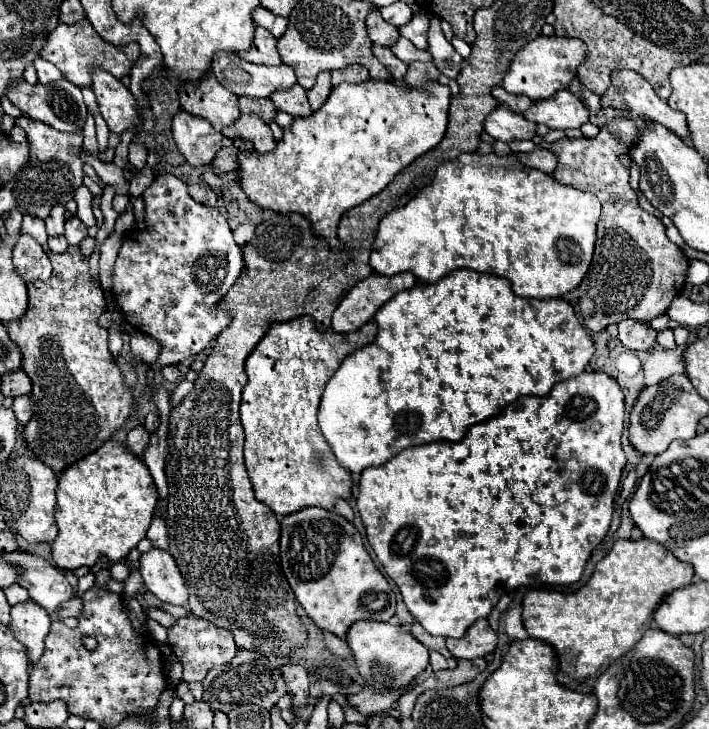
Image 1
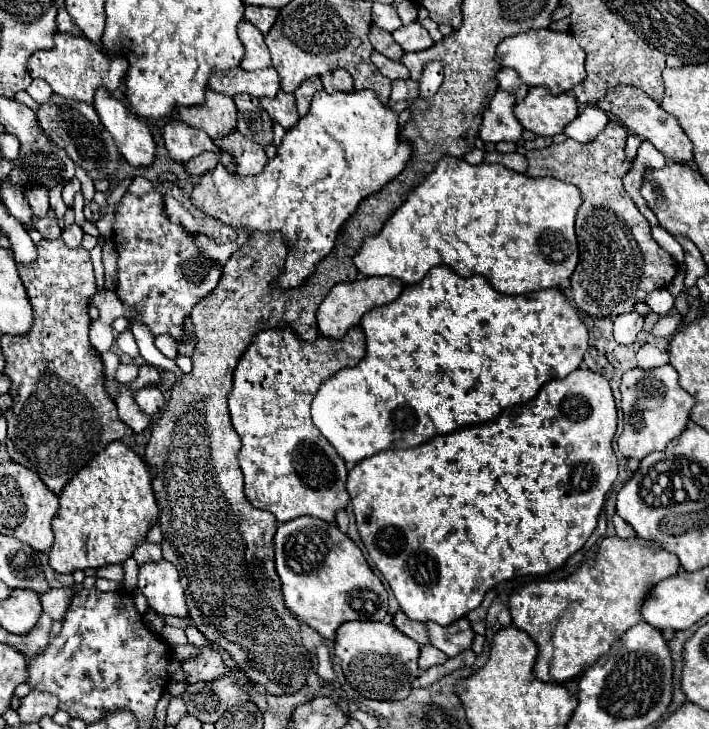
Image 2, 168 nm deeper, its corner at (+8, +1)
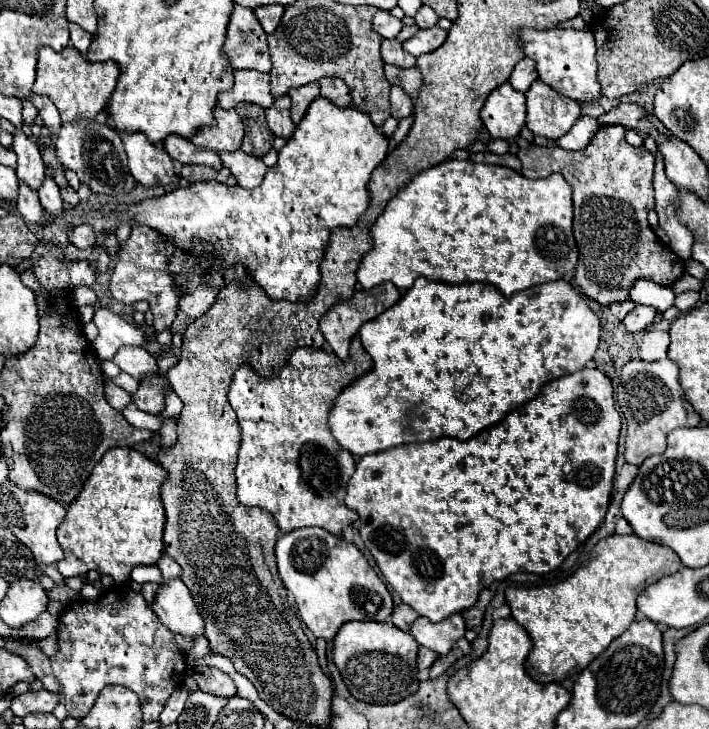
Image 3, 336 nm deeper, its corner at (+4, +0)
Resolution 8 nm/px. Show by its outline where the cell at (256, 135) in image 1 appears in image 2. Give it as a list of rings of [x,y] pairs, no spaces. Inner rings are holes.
[[[239,131],[229,133],[227,137],[221,137],[215,141],[215,145],[223,151],[233,153],[235,161],[237,161],[237,175],[255,175],[263,169],[263,165],[267,163],[267,155],[265,155],[265,147],[255,143],[253,139],[241,135]]]

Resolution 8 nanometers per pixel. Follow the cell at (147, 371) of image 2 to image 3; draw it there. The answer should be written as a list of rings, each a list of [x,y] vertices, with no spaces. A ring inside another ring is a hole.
[[[123,346],[118,350],[112,360],[117,360],[117,364],[121,366],[121,370],[123,372],[129,372],[139,382],[141,382],[143,374],[147,376],[147,374],[155,374],[157,372],[157,362],[155,362],[155,358],[145,348]]]

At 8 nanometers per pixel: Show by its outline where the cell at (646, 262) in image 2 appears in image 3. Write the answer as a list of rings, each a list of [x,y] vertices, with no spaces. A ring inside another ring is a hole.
[[[619,124],[601,126],[599,132],[595,132],[589,146],[577,152],[561,150],[557,146],[537,146],[531,142],[527,148],[521,148],[517,156],[523,164],[521,174],[525,178],[541,178],[541,176],[549,176],[551,172],[559,172],[571,184],[573,208],[575,208],[573,230],[575,230],[575,240],[579,248],[575,282],[579,284],[583,294],[597,300],[599,304],[611,304],[611,302],[627,300],[631,282],[635,282],[637,278],[645,278],[661,286],[673,286],[673,282],[681,278],[681,274],[685,272],[683,260],[673,250],[669,250],[667,244],[663,244],[657,238],[657,234],[653,232],[653,228],[647,222],[647,214],[655,206],[653,186],[651,186],[653,154],[645,146],[635,148],[627,144],[623,126]]]

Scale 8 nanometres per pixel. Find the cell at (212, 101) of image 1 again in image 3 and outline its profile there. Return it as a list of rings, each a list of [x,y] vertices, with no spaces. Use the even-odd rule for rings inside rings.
[[[215,108],[215,126],[213,128],[201,128],[191,142],[199,148],[213,150],[213,152],[233,152],[241,148],[245,128],[235,110],[223,110]]]

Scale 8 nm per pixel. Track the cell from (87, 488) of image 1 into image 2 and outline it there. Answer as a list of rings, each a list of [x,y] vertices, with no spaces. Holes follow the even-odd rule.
[[[113,441],[97,453],[59,493],[59,509],[53,517],[55,543],[49,551],[49,565],[57,573],[73,573],[75,569],[97,569],[127,561],[159,515],[151,477],[151,467],[121,441]]]

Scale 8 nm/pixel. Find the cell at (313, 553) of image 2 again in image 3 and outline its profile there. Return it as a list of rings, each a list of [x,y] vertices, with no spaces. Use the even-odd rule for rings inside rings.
[[[299,528],[277,540],[275,554],[281,580],[295,596],[301,620],[317,638],[333,640],[345,622],[383,622],[393,612],[393,600],[383,580],[369,566],[359,548],[343,536],[331,536],[323,532],[323,528]]]

